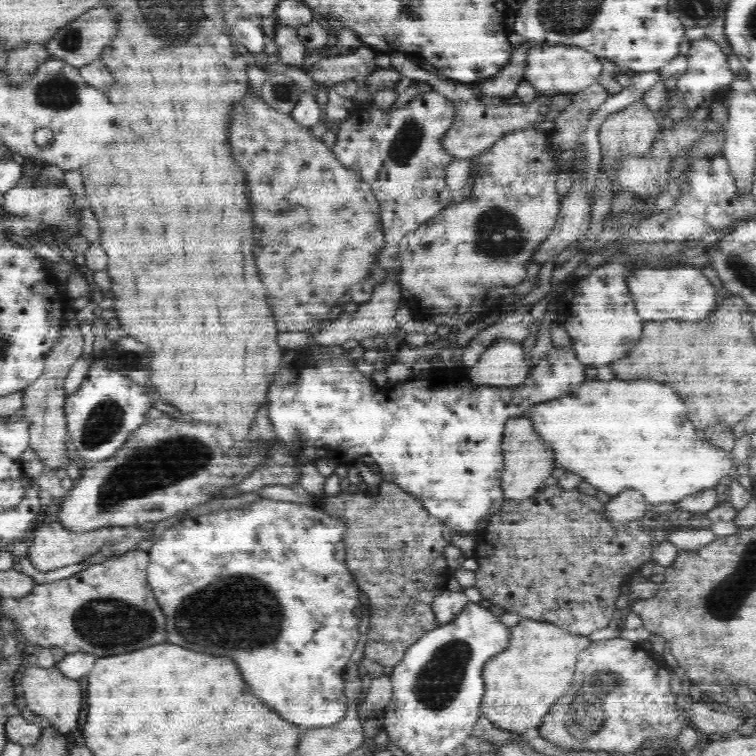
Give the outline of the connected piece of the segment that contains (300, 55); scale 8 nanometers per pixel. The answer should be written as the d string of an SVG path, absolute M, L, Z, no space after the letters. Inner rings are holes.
M277 23L275 33L278 61L286 66L301 67L306 56L306 49L298 37L296 27Z

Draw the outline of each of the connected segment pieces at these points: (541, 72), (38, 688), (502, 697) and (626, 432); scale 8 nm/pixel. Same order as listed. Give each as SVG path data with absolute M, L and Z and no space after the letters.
M531 44L525 60L525 80L539 92L577 93L584 91L602 74L603 66L594 53L578 45Z
M33 663L32 667L27 667L25 670L21 678L21 685L24 690L27 709L49 720L50 727L62 734L67 734L78 728L78 716L80 716L84 698L82 698L80 682L72 677L64 676L64 673L59 670L55 665L41 668Z
M522 619L513 627L508 652L495 656L484 667L486 691L481 702L482 716L496 727L513 733L538 728L546 712L572 686L580 651L589 644L588 636L570 633L548 621Z
M654 380L585 381L574 394L544 404L533 404L528 408L526 417L535 422L539 436L552 448L556 448L558 466L562 466L565 472L577 474L597 491L610 497L616 496L624 488L636 488L644 494L649 505L676 503L684 496L714 489L720 478L728 475L749 491L753 488L753 481L749 476L736 476L732 452L722 452L710 446L706 440L694 438L694 428L688 420L688 408L682 398L670 386Z

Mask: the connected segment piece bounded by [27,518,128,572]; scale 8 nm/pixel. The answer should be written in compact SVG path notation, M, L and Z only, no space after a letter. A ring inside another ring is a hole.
M51 518L49 523L38 526L34 531L33 543L27 550L27 559L32 563L32 566L40 572L56 570L56 568L83 562L86 557L95 553L102 545L116 544L124 538L127 533L128 528L126 527L109 527L76 533L64 529L60 523L54 518Z

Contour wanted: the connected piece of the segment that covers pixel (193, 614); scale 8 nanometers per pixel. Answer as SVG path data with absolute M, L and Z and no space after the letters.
M259 499L248 503L244 508L221 510L215 513L206 512L205 516L189 518L168 528L153 541L149 554L147 579L156 600L168 620L168 642L170 644L188 644L188 648L208 648L208 652L232 652L236 660L240 660L240 668L244 668L244 680L256 688L256 696L260 700L268 700L272 708L280 708L284 712L284 720L292 720L292 724L302 728L322 728L338 724L347 716L348 699L345 695L342 674L352 658L356 642L360 638L359 619L354 615L354 608L360 604L360 592L357 582L350 576L346 564L344 534L346 527L340 520L326 515L320 506L295 502Z

